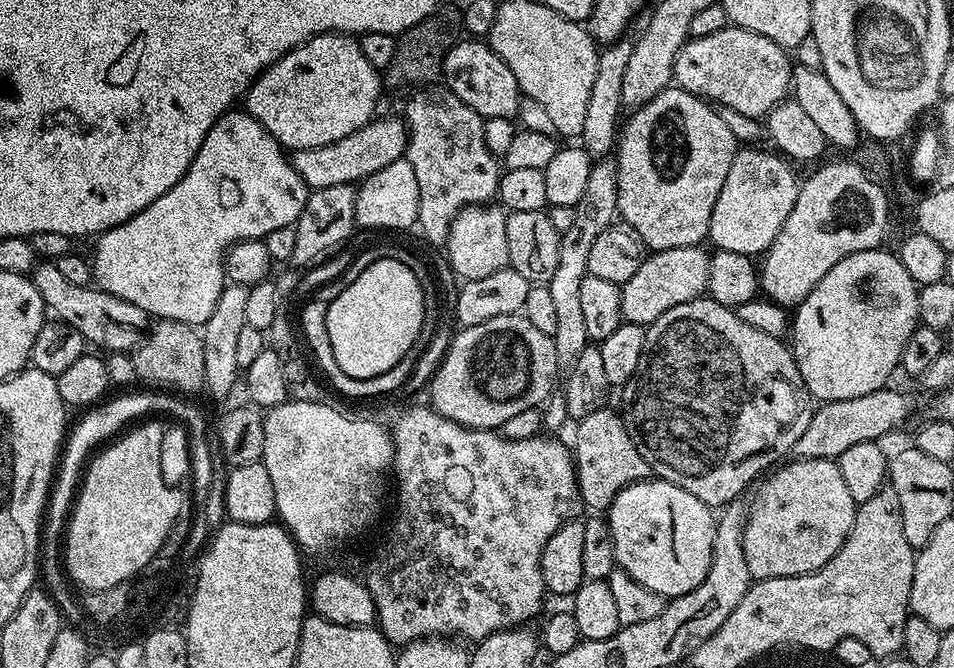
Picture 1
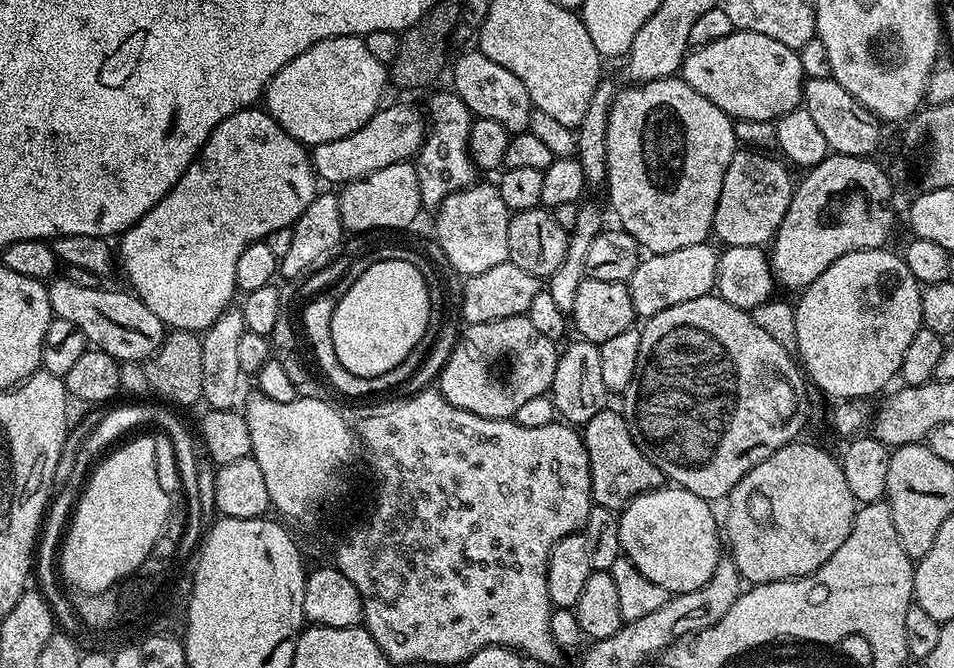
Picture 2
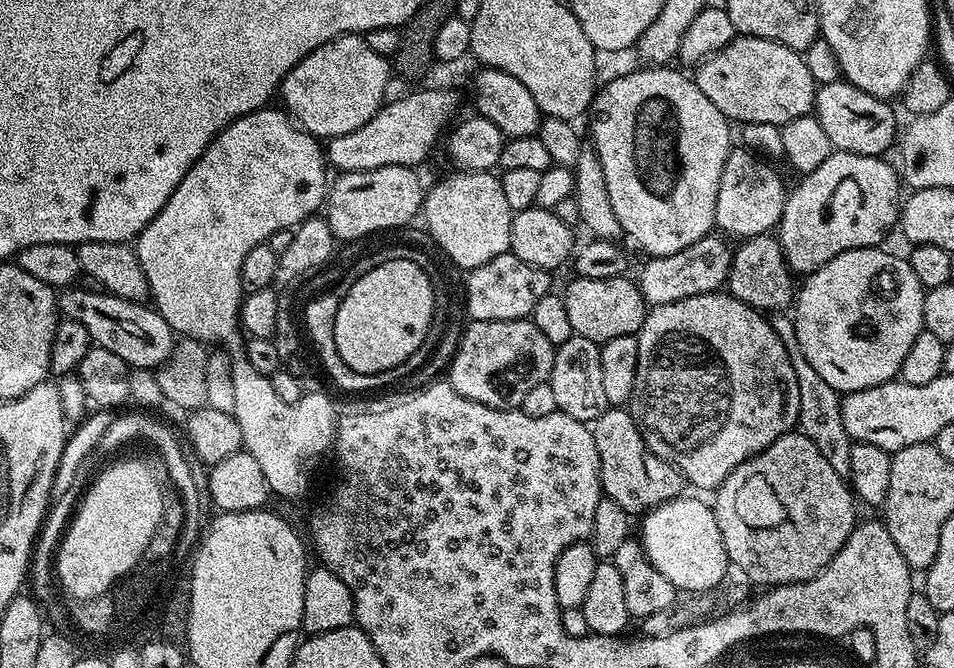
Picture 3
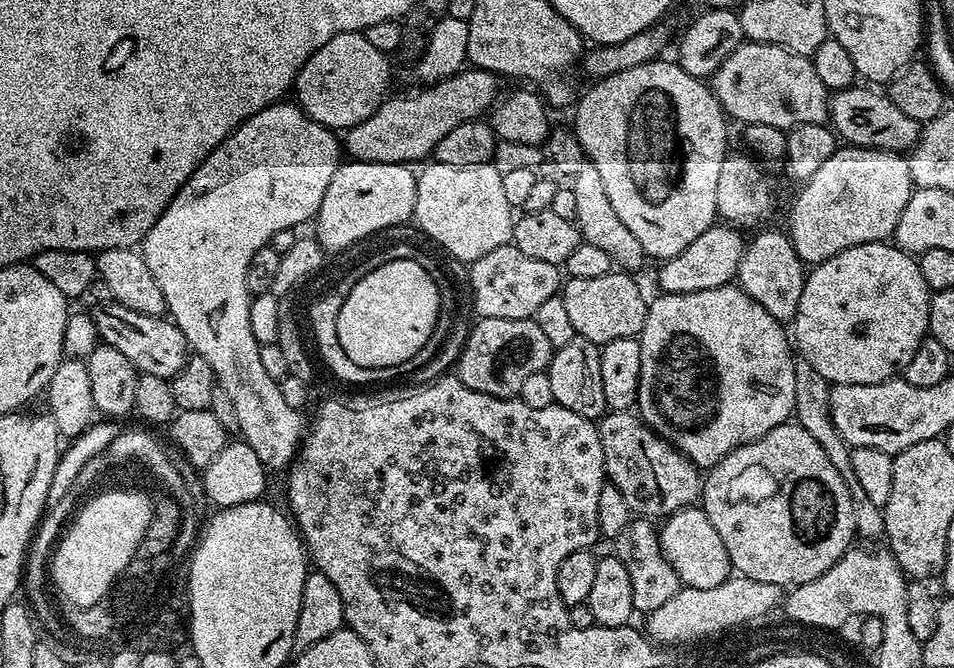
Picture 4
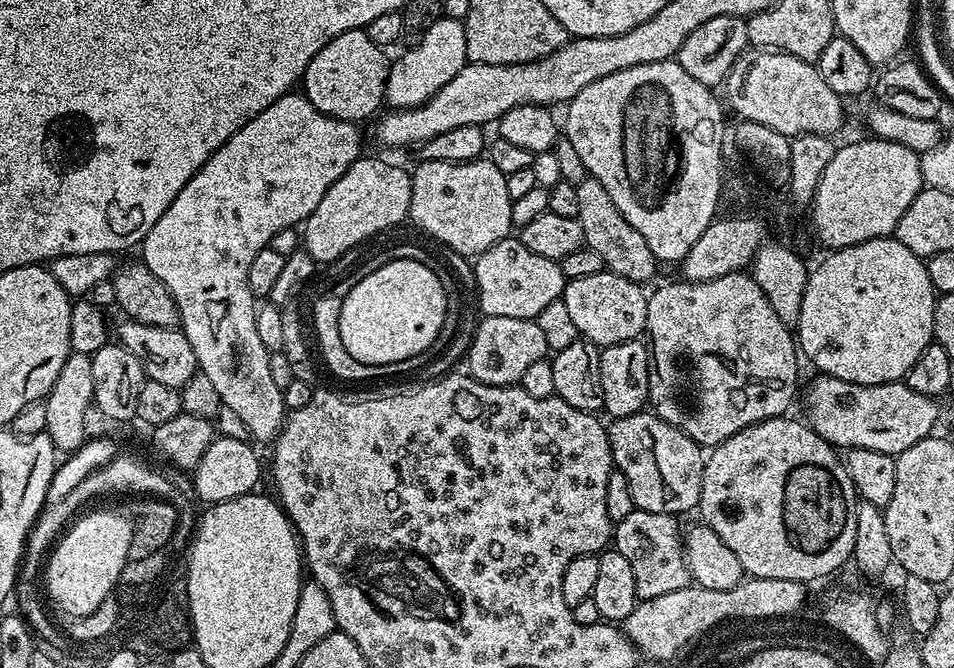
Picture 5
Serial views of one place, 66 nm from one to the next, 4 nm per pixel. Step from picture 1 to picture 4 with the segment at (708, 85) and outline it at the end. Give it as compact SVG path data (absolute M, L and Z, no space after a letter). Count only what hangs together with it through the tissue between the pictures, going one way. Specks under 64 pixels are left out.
M740 44L710 78L710 87L720 107L733 121L740 120L741 125L761 124L791 130L803 124L822 124L828 120L830 90L822 78L818 78L818 70L814 70L811 59L794 54L777 44Z

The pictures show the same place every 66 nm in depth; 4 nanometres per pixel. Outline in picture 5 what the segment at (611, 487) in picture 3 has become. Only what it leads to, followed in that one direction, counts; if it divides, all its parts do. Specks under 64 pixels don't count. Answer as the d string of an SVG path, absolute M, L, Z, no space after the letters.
M651 410L635 412L629 416L617 416L611 423L607 425L607 429L612 462L615 471L626 478L636 509L641 508L650 514L670 514L674 517L679 517L680 512L688 512L691 508L692 511L699 509L706 459L705 449L701 445L695 444L689 436L682 434L682 430L670 426L670 422L658 418Z

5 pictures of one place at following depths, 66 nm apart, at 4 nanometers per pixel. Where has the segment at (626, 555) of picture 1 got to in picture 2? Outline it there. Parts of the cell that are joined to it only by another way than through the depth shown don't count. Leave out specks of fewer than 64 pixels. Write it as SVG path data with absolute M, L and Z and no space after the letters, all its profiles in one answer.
M665 486L642 494L619 513L621 553L634 562L634 566L638 566L638 570L642 570L650 582L658 582L658 586L665 588L669 594L698 590L710 582L722 559L722 532L718 527L718 516L712 513L712 508L709 501L698 498L698 494L690 494L690 490L685 488Z

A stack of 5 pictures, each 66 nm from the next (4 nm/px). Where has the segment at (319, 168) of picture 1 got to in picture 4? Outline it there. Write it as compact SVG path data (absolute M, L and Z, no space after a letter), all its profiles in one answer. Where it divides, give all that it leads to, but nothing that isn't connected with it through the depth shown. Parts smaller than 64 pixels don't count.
M469 67L457 72L455 76L447 76L431 86L421 87L421 92L416 92L413 96L393 95L385 99L384 103L378 106L378 110L374 110L374 114L366 118L366 122L358 122L358 126L343 133L343 151L353 160L387 164L408 164L413 162L412 160L427 161L433 155L438 142L442 141L450 130L461 126L467 120L481 119L497 103L496 83L496 73Z

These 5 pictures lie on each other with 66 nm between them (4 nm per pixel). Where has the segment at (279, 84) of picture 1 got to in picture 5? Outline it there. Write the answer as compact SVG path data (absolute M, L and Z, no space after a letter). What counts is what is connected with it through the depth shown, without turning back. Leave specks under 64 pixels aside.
M365 29L346 30L346 34L338 34L338 38L326 42L326 46L314 54L310 66L306 66L303 95L319 112L339 120L361 122L367 116L375 117L385 103L384 91L390 67L388 55L385 49L370 42Z

